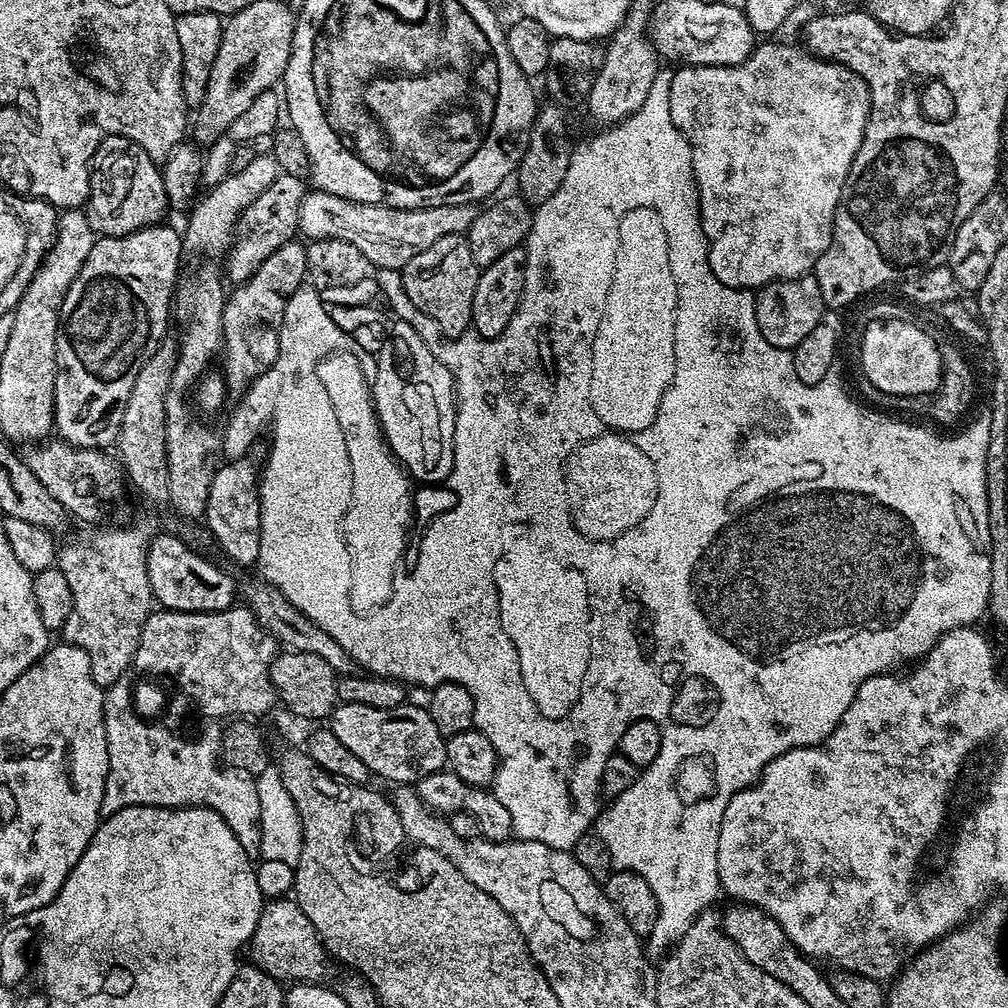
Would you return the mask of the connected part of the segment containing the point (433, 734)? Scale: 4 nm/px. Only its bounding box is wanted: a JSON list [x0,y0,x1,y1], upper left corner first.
[330,702,448,786]

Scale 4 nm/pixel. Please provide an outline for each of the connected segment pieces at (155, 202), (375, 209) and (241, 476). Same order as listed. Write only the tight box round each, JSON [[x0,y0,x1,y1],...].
[[86,146,170,237],[298,190,477,269],[203,458,260,564]]

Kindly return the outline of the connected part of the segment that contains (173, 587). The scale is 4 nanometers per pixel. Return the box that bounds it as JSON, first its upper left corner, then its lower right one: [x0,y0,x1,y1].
[148,534,236,612]

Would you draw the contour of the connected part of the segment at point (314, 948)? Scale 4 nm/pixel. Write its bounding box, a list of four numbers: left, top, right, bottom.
[250,899,329,982]

